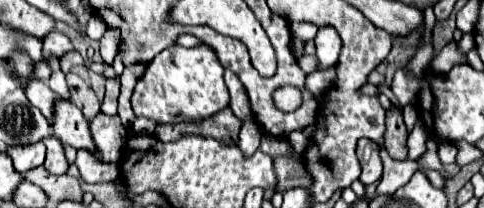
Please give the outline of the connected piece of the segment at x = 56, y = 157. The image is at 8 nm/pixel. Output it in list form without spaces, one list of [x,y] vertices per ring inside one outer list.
[[[49,136],[43,140],[45,146],[47,146],[47,158],[45,158],[45,168],[51,172],[51,174],[65,174],[67,168],[69,168],[69,162],[65,158],[65,152],[63,152],[63,144]]]

